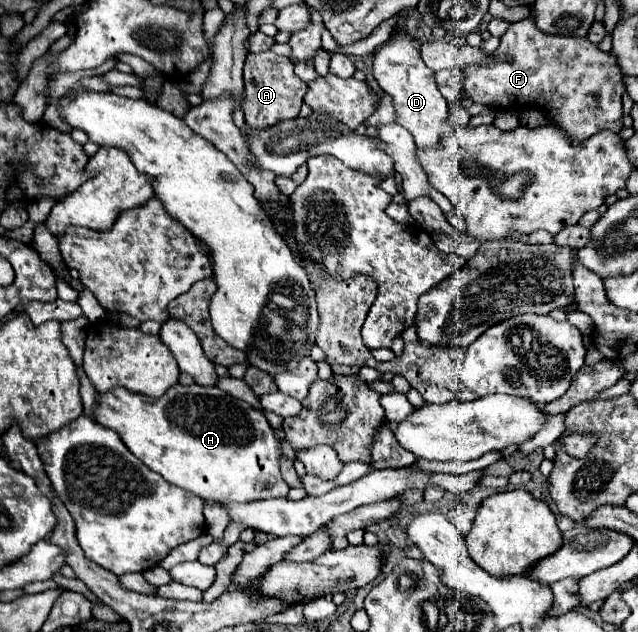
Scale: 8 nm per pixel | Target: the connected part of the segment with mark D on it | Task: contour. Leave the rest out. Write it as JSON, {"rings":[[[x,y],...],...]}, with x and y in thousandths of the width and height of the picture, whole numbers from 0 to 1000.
{"rings":[[[621,46],[611,55],[611,62],[602,71],[596,71],[592,81],[586,84],[583,119],[592,128],[596,141],[602,141],[602,147],[614,153],[614,166],[621,176],[621,195],[627,195],[646,210],[652,233],[658,236],[687,233],[693,217],[702,217],[705,210],[712,210],[712,204],[702,195],[702,176],[705,176],[702,163],[683,138],[680,112],[674,112],[658,90],[655,62]]]}

